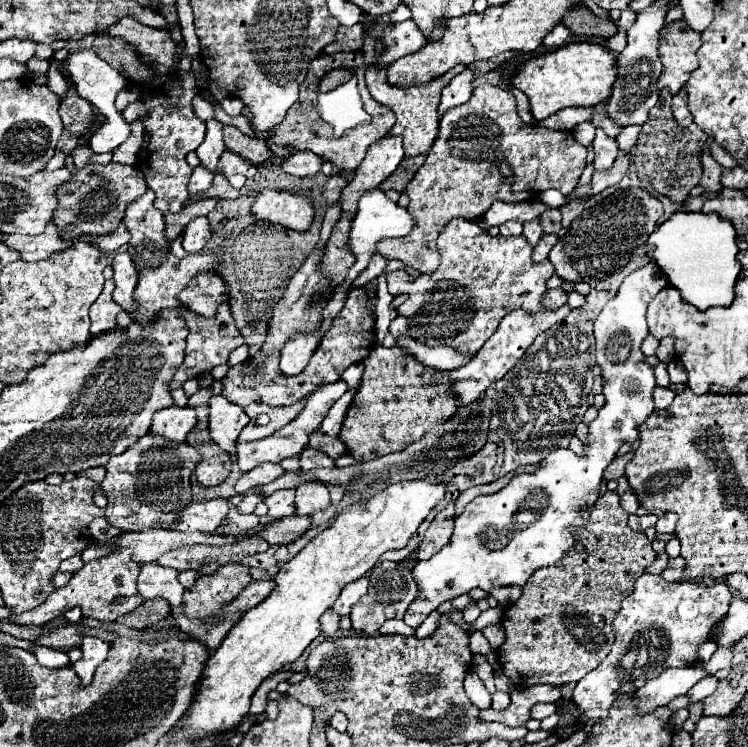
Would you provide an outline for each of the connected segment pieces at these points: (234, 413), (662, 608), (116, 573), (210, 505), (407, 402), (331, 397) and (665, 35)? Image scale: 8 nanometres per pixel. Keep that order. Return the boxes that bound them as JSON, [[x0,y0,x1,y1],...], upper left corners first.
[[210,395,248,453],[572,573,732,719],[14,551,144,625],[176,497,230,533],[338,345,456,461],[236,379,348,473],[660,19,702,95]]

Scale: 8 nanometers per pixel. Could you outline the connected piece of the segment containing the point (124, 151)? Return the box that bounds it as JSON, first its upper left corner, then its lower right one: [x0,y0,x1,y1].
[112,119,144,165]

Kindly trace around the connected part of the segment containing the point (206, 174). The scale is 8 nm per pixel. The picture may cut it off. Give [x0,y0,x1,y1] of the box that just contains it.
[188,163,214,195]

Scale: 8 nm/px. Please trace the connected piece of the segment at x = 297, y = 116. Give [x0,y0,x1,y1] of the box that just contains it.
[270,95,396,171]

